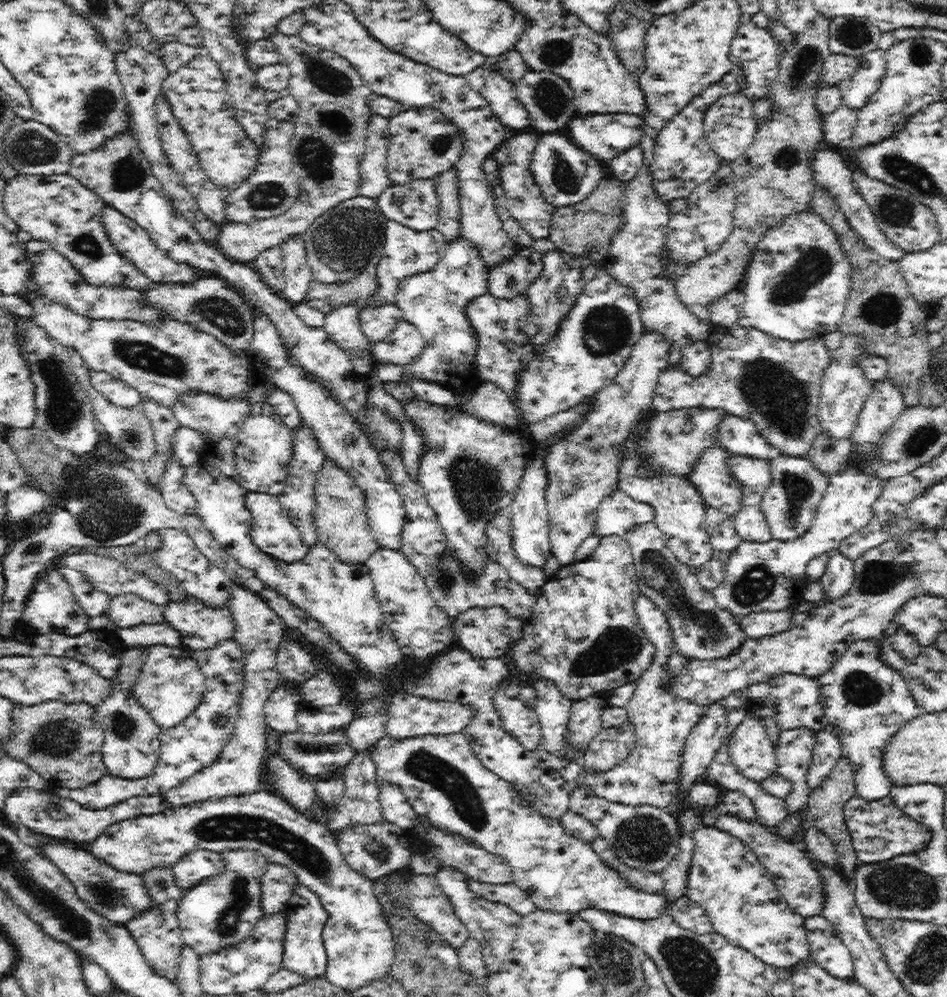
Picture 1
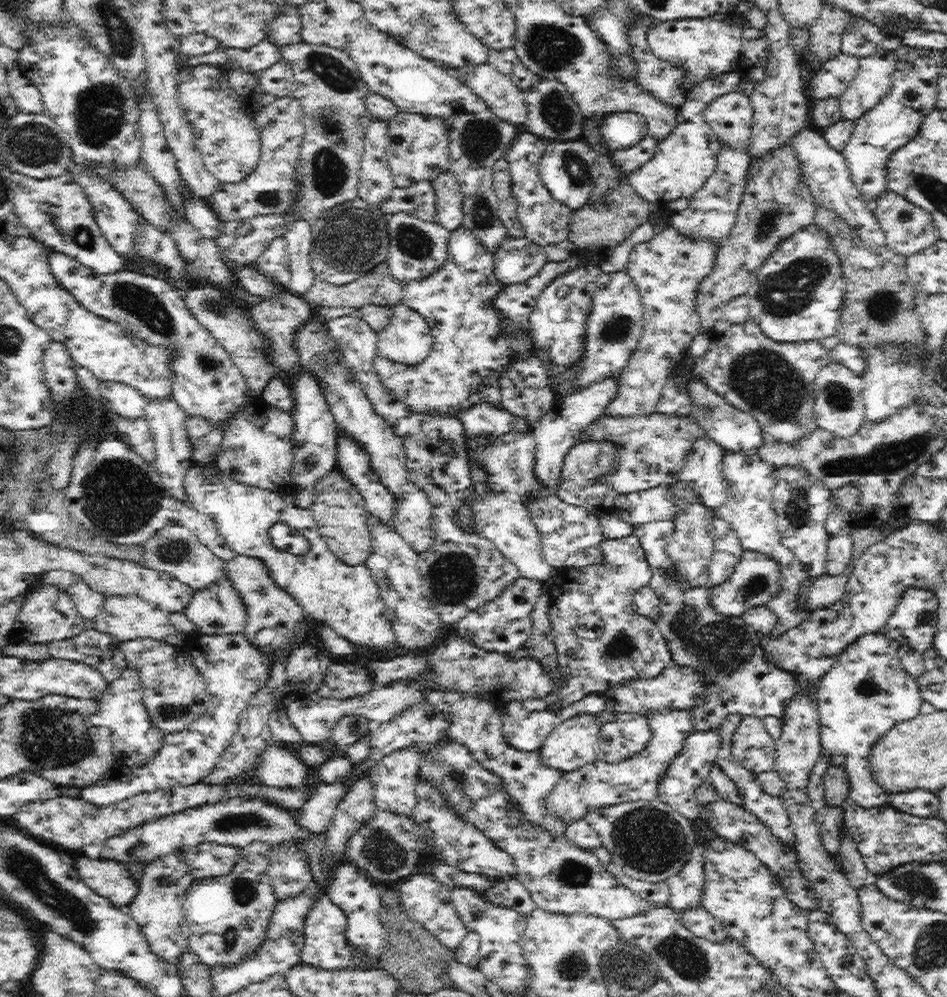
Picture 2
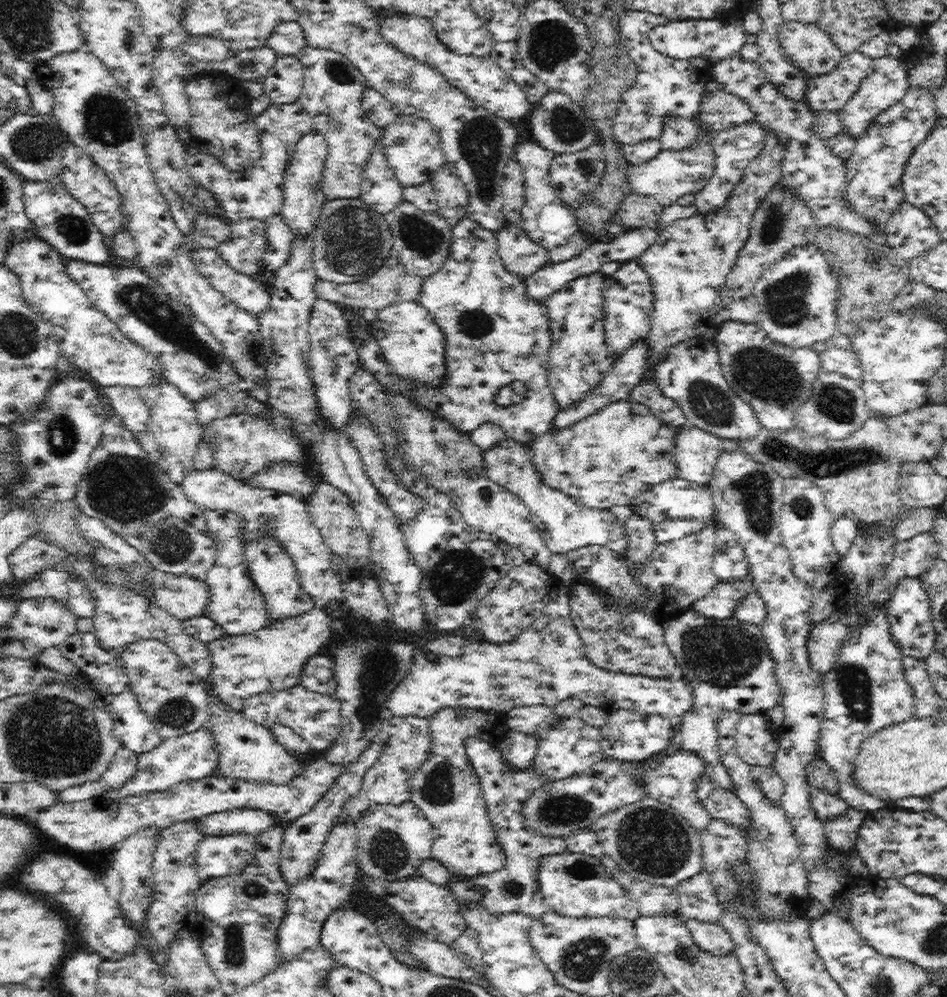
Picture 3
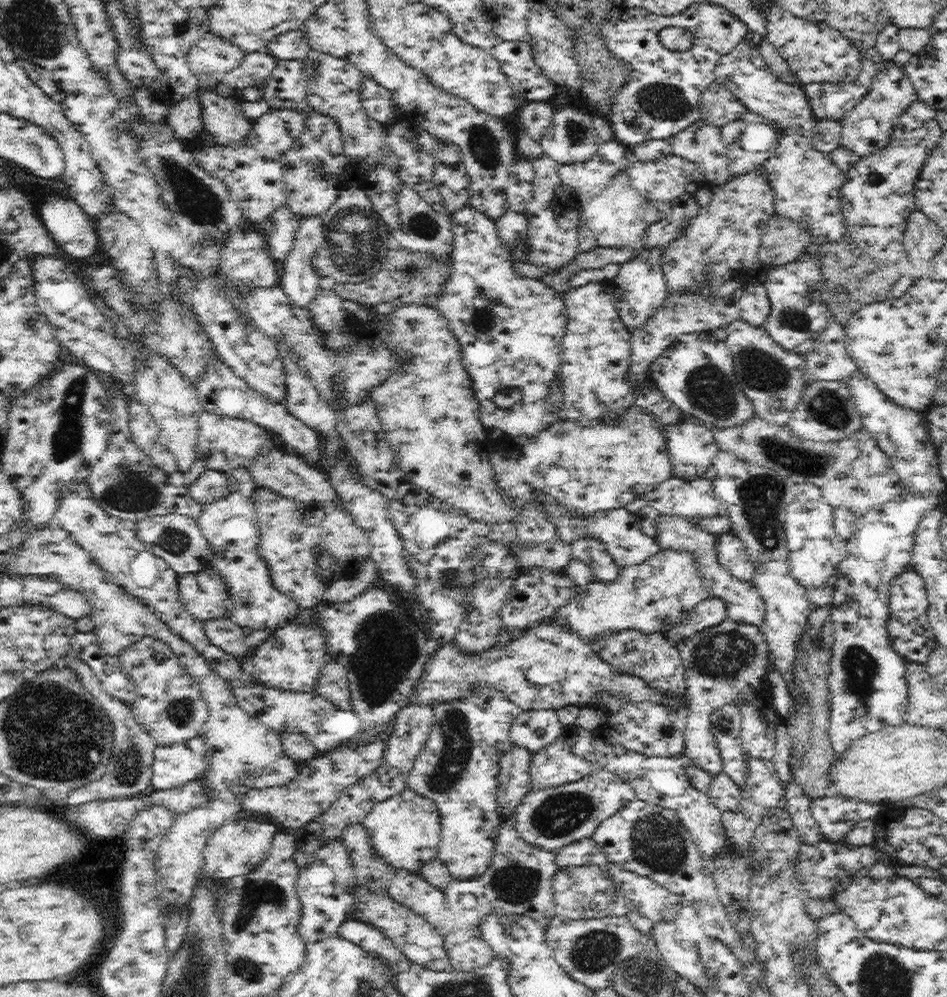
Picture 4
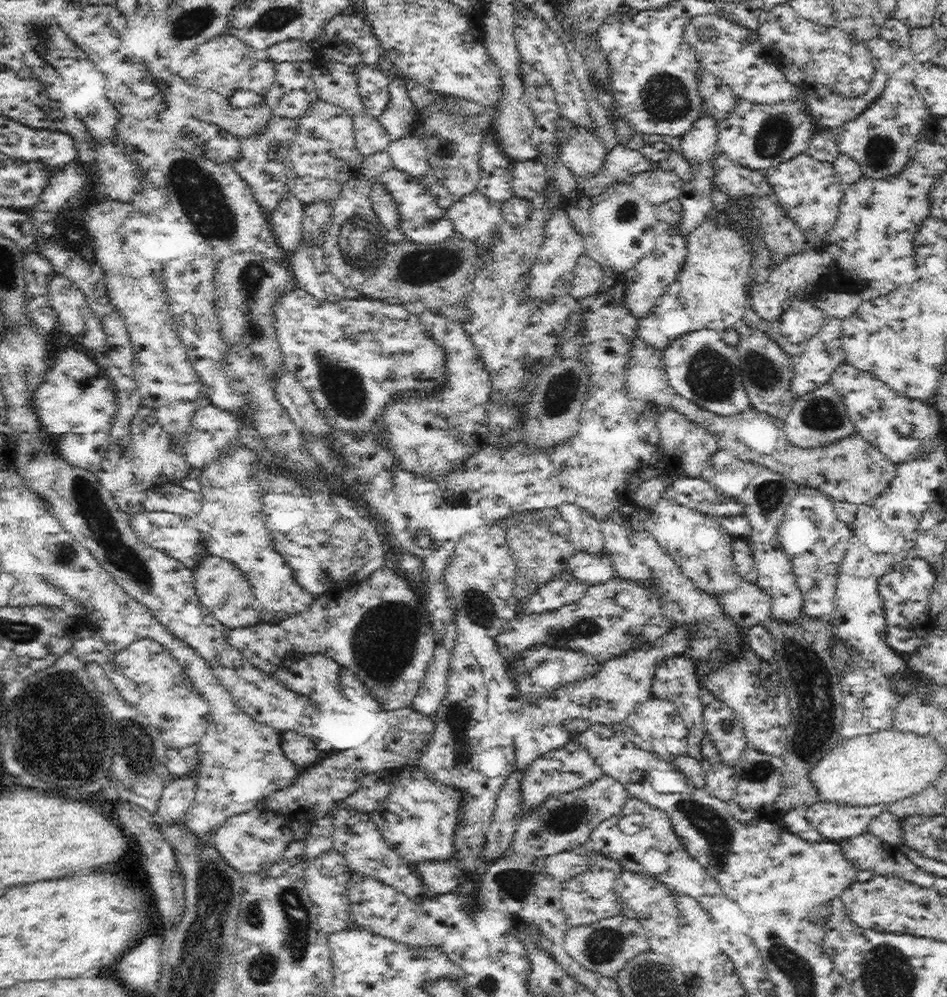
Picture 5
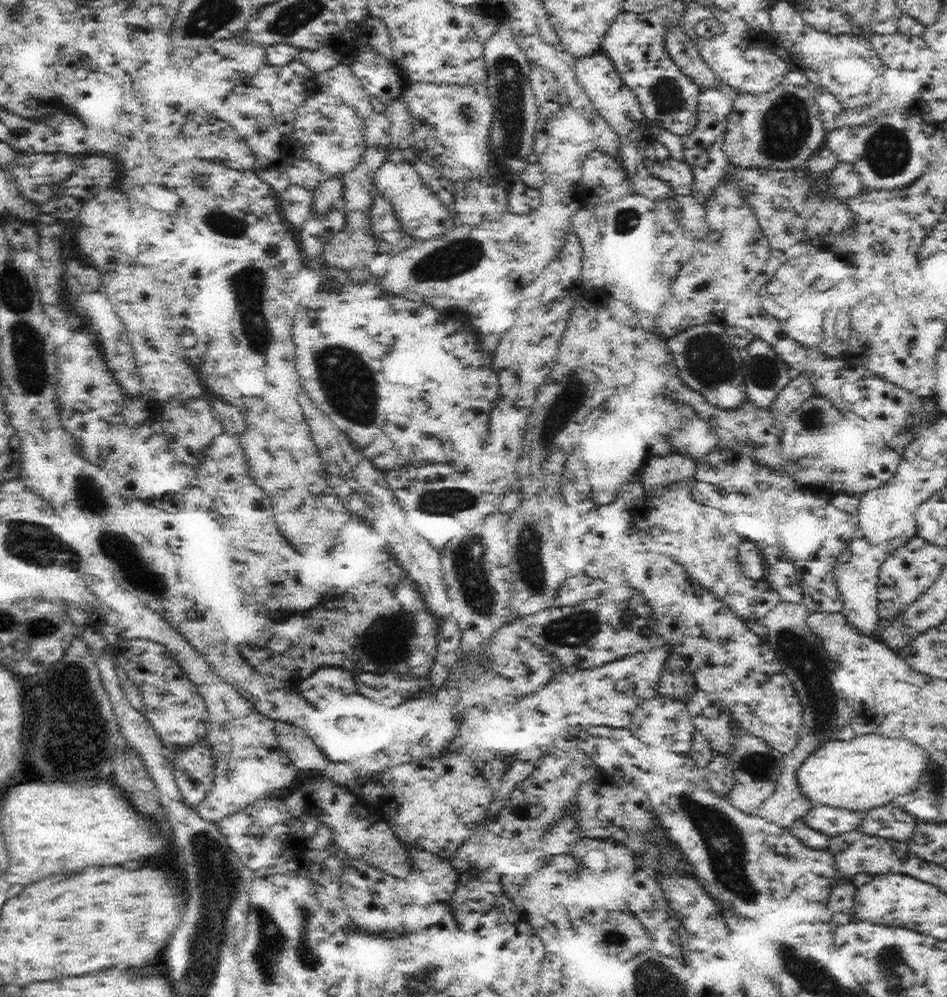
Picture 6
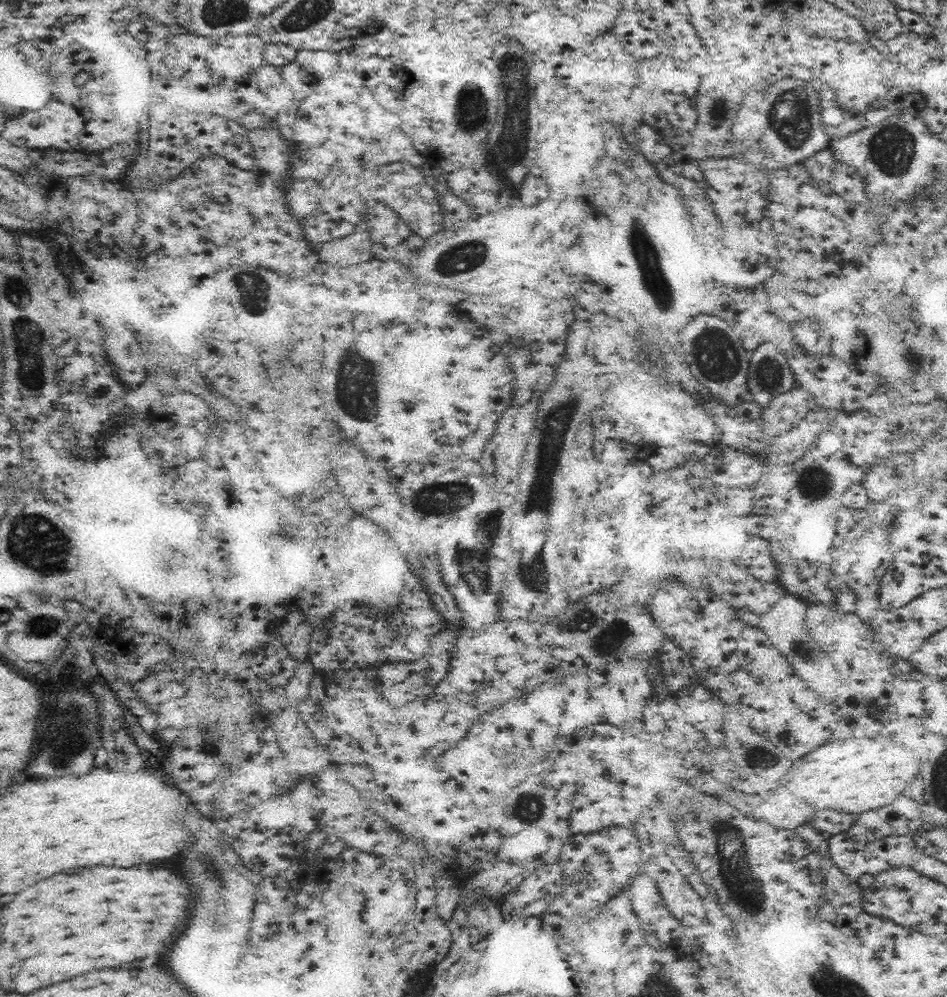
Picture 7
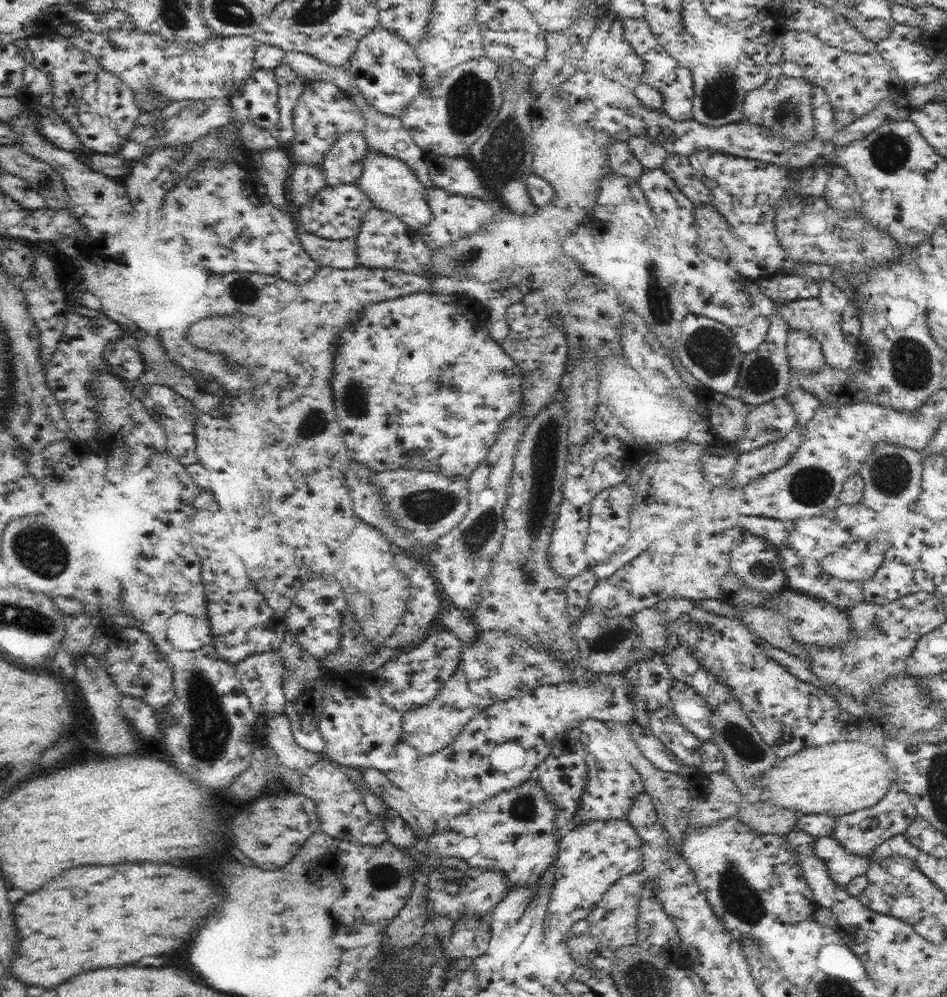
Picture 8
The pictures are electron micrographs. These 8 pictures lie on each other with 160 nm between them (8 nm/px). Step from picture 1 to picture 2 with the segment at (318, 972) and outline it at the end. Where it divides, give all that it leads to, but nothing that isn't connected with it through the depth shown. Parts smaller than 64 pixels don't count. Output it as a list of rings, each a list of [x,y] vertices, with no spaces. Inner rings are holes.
[[[322,897],[315,909],[309,914],[305,924],[305,949],[303,952],[303,964],[311,964],[320,968],[334,970],[338,968],[362,969],[371,971],[386,971],[383,968],[381,958],[372,956],[359,944],[354,944],[348,938],[348,915],[340,908],[340,905],[332,902],[328,897]]]

